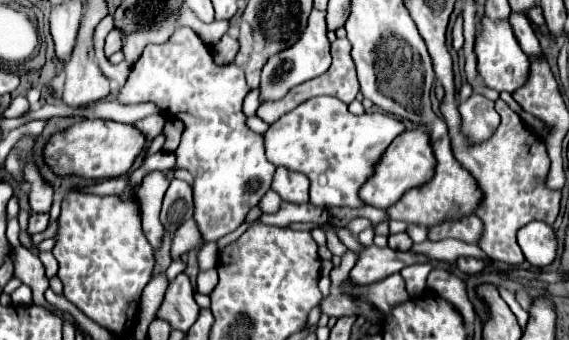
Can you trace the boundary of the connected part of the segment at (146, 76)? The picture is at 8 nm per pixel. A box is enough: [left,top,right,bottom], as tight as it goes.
[117,27,275,243]

